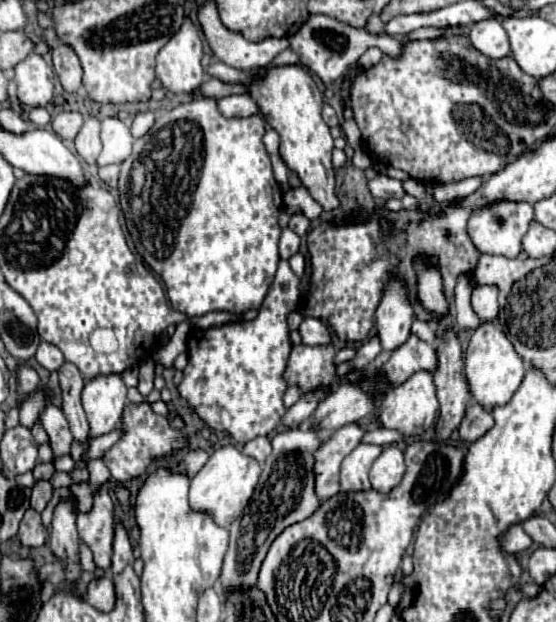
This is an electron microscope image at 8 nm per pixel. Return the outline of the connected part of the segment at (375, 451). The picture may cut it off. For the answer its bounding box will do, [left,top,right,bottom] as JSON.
[340,445,382,491]

